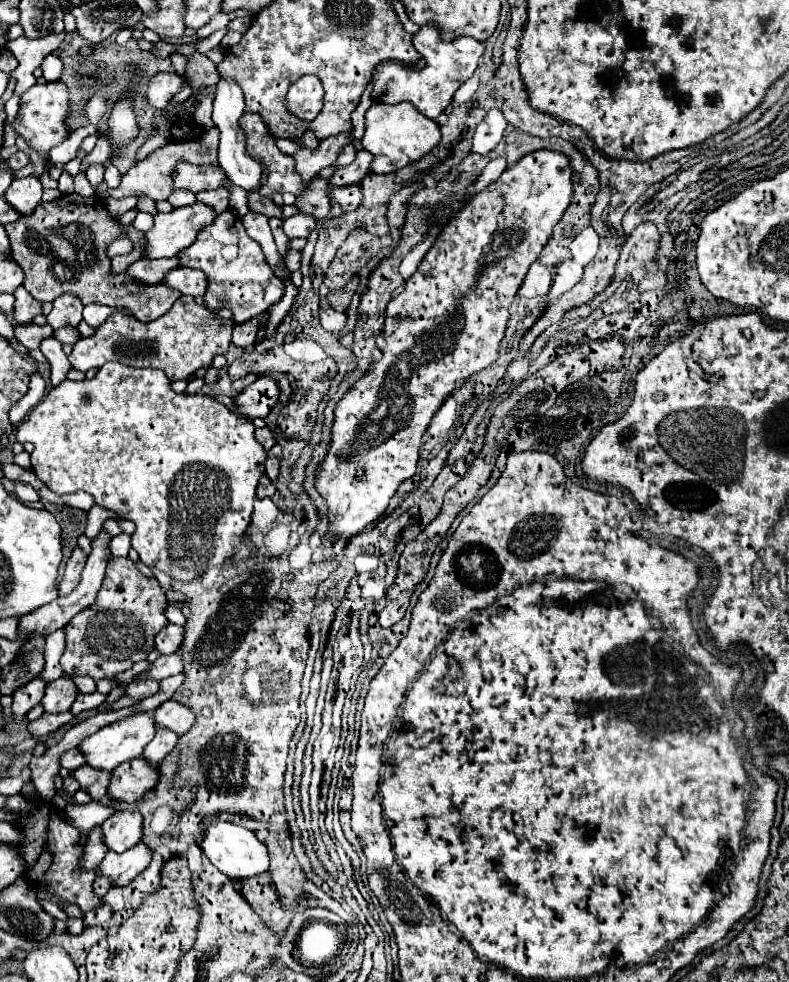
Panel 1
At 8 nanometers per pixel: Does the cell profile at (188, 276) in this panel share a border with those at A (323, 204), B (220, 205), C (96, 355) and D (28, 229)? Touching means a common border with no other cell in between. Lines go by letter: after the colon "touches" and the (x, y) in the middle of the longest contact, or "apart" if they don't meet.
A: apart
B: apart
C: touches (187, 296)
D: touches (171, 288)

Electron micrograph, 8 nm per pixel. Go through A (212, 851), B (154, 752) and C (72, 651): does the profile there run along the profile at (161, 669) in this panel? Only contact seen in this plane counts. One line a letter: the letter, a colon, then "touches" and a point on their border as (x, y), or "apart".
A: apart
B: apart
C: touches (147, 670)

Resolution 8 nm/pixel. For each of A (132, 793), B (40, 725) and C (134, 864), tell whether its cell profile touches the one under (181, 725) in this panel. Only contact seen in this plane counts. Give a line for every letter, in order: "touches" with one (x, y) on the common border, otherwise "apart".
A: apart
B: apart
C: apart

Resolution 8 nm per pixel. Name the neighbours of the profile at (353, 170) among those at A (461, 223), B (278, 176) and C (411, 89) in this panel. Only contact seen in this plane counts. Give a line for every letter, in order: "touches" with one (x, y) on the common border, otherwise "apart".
A: apart
B: apart
C: apart

